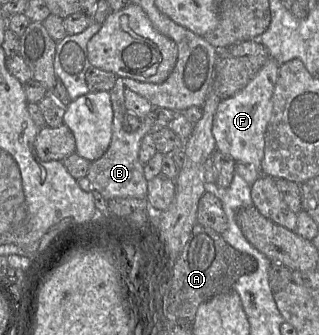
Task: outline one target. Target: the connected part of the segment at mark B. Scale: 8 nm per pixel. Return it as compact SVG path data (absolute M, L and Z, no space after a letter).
M117 77L113 88L109 91L113 109L112 137L107 151L97 160L90 162L86 178L92 188L99 192L106 200L114 198L147 197L147 183L144 176L144 165L139 160L139 150L143 137L152 131L151 116L141 118L139 128L134 132L127 132L123 128L123 117L126 113L122 77Z

